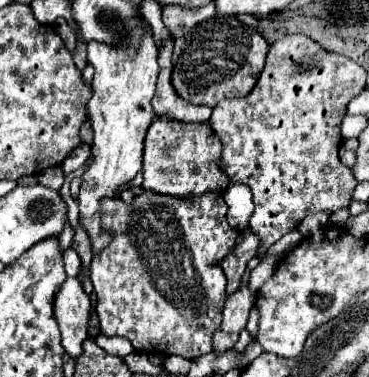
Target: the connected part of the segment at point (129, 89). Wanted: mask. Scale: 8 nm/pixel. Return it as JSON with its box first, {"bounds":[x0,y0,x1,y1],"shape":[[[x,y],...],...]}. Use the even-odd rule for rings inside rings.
{"bounds":[78,32,158,254],"shape":[[[152,32],[142,38],[142,50],[138,54],[122,54],[122,50],[114,50],[112,46],[102,46],[98,42],[90,42],[88,46],[88,62],[94,66],[92,80],[92,98],[86,104],[88,120],[94,130],[92,142],[92,164],[82,174],[82,184],[78,192],[80,204],[80,226],[86,230],[92,254],[100,254],[112,240],[110,230],[100,224],[102,198],[118,198],[118,188],[132,182],[134,176],[142,170],[142,150],[144,138],[154,122],[156,114],[152,110],[152,96],[156,90],[158,78],[158,50],[152,40]]]}

